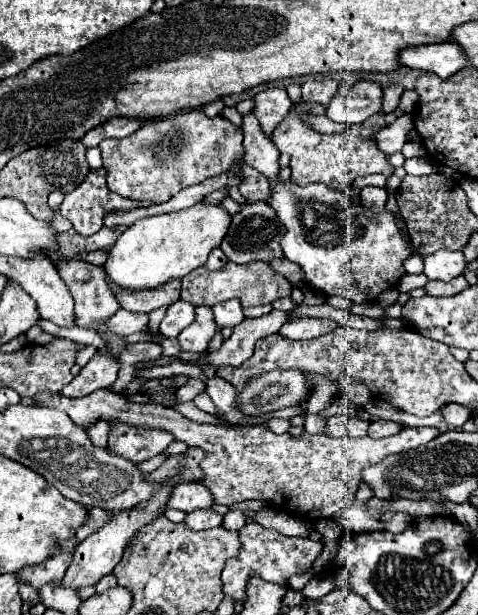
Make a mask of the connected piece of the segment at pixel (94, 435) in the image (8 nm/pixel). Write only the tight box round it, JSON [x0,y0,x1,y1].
[87,420,111,446]

